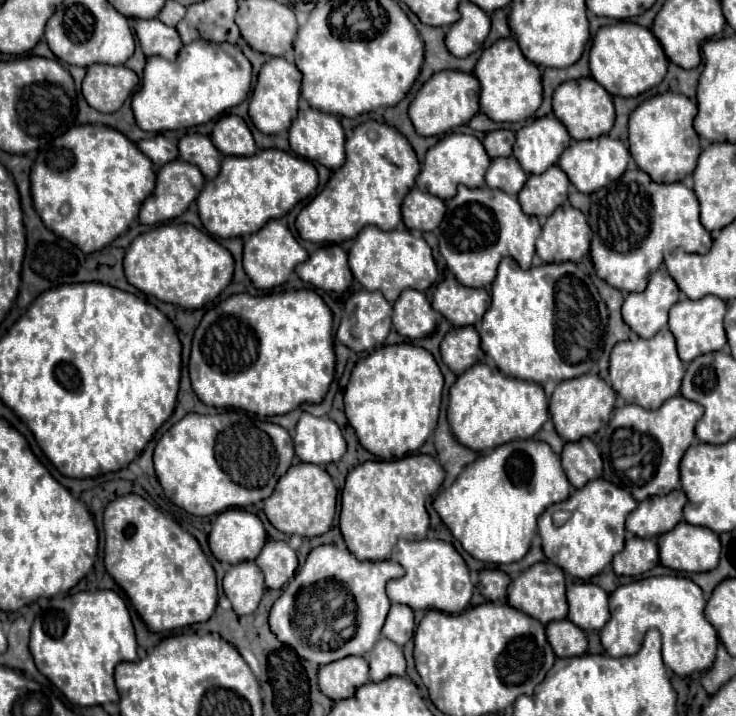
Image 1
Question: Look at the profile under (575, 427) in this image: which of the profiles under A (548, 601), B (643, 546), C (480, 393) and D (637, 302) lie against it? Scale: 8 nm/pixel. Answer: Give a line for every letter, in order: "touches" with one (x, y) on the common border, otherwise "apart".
A: apart
B: apart
C: touches (548, 407)
D: apart

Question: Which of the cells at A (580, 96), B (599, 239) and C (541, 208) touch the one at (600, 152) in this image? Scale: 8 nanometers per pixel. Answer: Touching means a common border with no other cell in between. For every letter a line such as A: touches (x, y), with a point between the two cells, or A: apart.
A: touches (590, 138)
B: touches (609, 183)
C: touches (565, 174)

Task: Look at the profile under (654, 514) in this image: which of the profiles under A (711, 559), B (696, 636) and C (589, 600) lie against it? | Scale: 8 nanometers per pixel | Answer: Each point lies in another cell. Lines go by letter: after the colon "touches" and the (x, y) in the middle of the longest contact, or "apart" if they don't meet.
A: touches (670, 530)
B: apart
C: apart

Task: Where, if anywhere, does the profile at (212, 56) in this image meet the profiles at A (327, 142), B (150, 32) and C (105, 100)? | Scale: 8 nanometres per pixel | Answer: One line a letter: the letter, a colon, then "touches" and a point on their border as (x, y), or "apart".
A: apart
B: touches (166, 58)
C: touches (136, 88)

